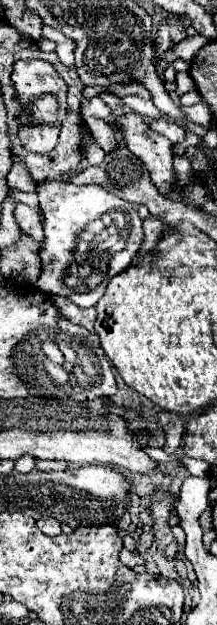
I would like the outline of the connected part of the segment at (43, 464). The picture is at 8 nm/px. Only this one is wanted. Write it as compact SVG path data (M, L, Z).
M36 460L36 470L50 472L50 470L66 470L68 462L64 460Z

